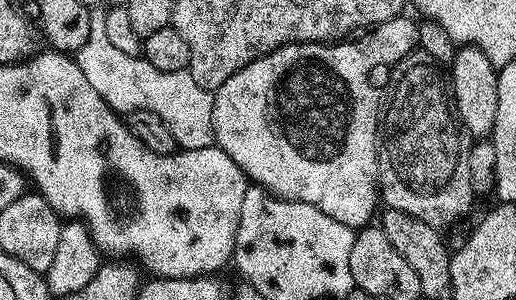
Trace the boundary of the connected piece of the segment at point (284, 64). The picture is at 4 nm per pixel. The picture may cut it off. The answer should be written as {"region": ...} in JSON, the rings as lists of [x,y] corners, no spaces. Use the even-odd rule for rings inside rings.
{"region":[[[402,17],[399,19],[392,19],[391,21],[387,21],[386,23],[380,23],[378,27],[372,32],[373,34],[373,43],[371,43],[371,53],[367,53],[367,49],[365,46],[360,43],[360,41],[338,41],[335,43],[292,43],[291,45],[283,45],[279,49],[275,49],[271,53],[267,53],[263,57],[259,57],[255,61],[251,61],[251,65],[243,65],[243,69],[239,69],[239,73],[231,73],[231,77],[227,77],[227,81],[223,81],[223,85],[219,85],[216,89],[216,92],[213,96],[214,99],[214,113],[213,113],[213,137],[216,143],[216,146],[220,147],[223,153],[227,153],[227,157],[231,157],[231,161],[235,161],[235,165],[239,165],[239,169],[243,169],[243,173],[245,174],[246,179],[252,181],[256,186],[263,187],[266,190],[274,193],[281,199],[290,199],[291,202],[305,202],[307,205],[313,205],[316,209],[322,210],[323,213],[327,214],[329,217],[335,218],[335,220],[342,222],[343,225],[347,225],[354,229],[360,229],[366,224],[370,222],[369,219],[373,215],[373,210],[378,210],[379,207],[379,188],[377,186],[377,136],[379,134],[379,116],[383,110],[383,91],[382,88],[378,88],[376,80],[367,81],[367,69],[371,67],[371,65],[379,65],[381,63],[381,59],[383,59],[383,65],[386,69],[392,68],[393,64],[399,62],[404,55],[407,53],[411,53],[412,51],[418,50],[417,46],[417,23],[414,20],[409,20],[409,17]],[[335,71],[345,79],[345,83],[349,83],[349,89],[357,95],[357,101],[355,101],[355,123],[353,121],[349,121],[347,123],[347,119],[341,119],[341,117],[347,117],[347,115],[343,115],[345,111],[341,109],[341,105],[337,105],[337,107],[333,107],[333,81],[335,81]]]}

